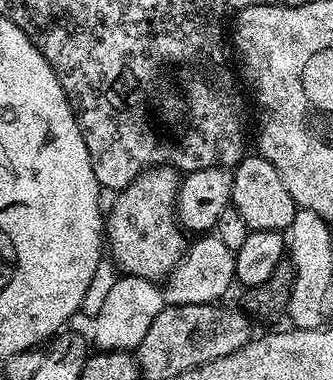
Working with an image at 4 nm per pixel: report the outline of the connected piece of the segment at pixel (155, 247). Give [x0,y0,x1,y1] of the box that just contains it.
[106,166,186,283]

